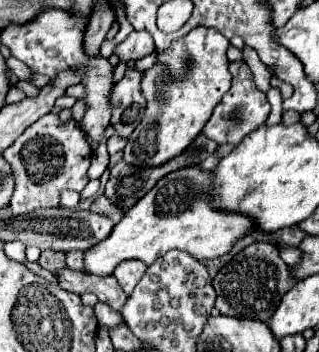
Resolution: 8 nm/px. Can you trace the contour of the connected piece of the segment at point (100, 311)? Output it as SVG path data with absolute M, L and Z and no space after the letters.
M98 303L98 305L94 307L94 313L96 313L96 317L98 317L100 327L106 327L108 331L112 331L114 327L118 327L118 325L124 323L122 315L120 315L120 313L114 313L114 311L112 311L108 305L104 305L104 303Z

